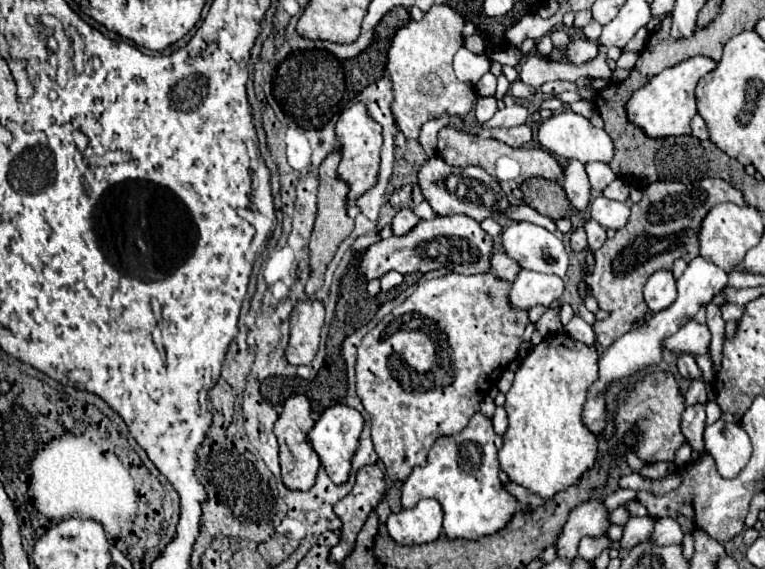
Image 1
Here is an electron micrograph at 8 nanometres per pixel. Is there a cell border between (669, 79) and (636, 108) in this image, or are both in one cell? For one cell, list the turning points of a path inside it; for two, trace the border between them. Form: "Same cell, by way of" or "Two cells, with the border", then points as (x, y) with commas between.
Same cell, by way of (660, 99)

